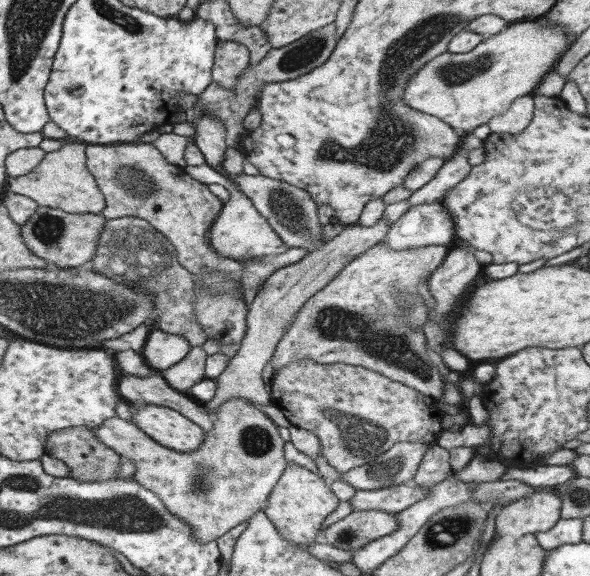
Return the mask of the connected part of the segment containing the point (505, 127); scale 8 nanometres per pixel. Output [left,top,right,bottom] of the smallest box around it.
[487,95,534,135]

